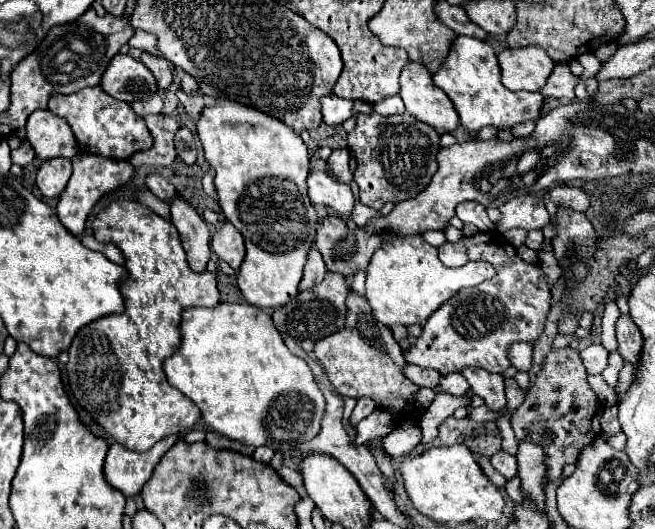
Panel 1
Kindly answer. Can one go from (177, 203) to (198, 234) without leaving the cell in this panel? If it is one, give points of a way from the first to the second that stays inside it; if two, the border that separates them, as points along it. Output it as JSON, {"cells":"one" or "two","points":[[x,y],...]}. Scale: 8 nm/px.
{"cells":"one","points":[[197,227]]}

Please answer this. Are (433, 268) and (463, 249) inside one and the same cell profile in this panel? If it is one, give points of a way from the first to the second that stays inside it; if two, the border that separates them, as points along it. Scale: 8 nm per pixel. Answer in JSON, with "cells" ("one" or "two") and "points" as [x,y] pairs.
{"cells":"two","points":[[496,272],[495,268],[489,262],[486,261],[471,261],[460,267],[446,266],[440,260],[437,247]]}

